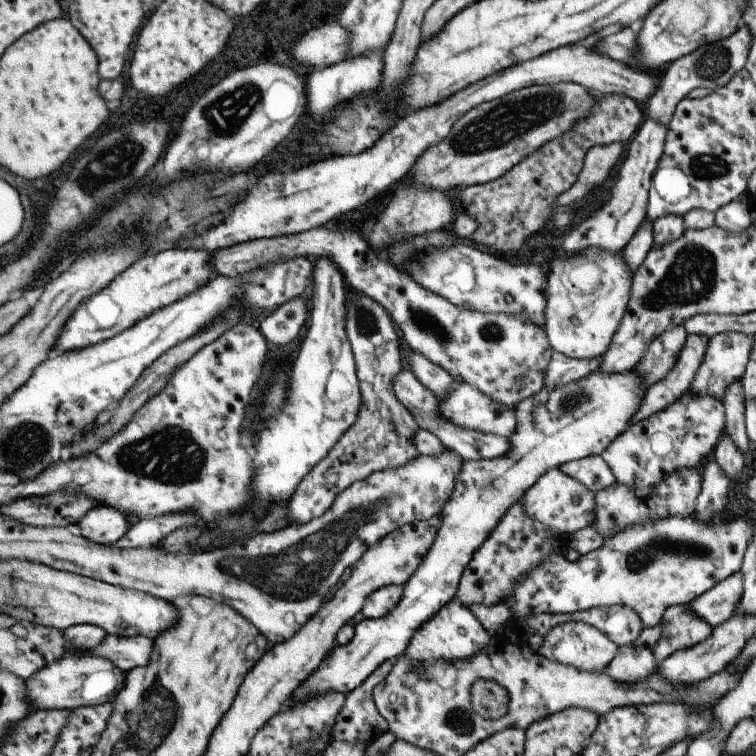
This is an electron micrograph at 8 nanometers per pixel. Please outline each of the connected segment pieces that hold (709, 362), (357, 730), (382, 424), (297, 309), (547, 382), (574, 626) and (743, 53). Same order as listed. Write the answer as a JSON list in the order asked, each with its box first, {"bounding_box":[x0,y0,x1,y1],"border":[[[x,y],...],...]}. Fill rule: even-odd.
[{"bounding_box":[689,333,752,400],"border":[[[717,333],[709,337],[701,364],[691,381],[689,394],[707,393],[720,400],[725,387],[742,377],[752,342],[752,337],[743,333]]]},{"bounding_box":[329,658,396,744],"border":[[[396,658],[385,659],[368,677],[359,685],[357,688],[350,690],[345,695],[344,703],[342,704],[340,713],[336,716],[336,721],[331,728],[329,734],[331,740],[343,741],[347,744],[361,743],[369,744],[372,743],[379,735],[388,731],[387,723],[385,719],[378,713],[376,706],[372,699],[373,687],[385,678],[385,675],[391,670],[393,663]]]},{"bounding_box":[289,294,419,522],"border":[[[355,294],[346,303],[344,331],[349,341],[359,380],[361,406],[353,424],[337,439],[311,472],[301,478],[297,490],[289,500],[289,522],[307,522],[321,516],[333,499],[352,482],[364,479],[378,470],[396,467],[415,458],[418,452],[413,446],[413,433],[419,429],[409,411],[395,398],[392,382],[401,371],[401,338],[395,324],[384,308],[367,295]]]},{"bounding_box":[258,297,306,346],"border":[[[293,297],[278,306],[259,323],[258,330],[264,339],[276,346],[285,346],[297,338],[306,312],[305,298]]]},{"bounding_box":[544,351,601,386],"border":[[[553,351],[544,372],[544,386],[561,386],[587,376],[591,371],[597,371],[600,368],[601,360],[601,357],[572,359]]]},{"bounding_box":[535,621,618,672],"border":[[[569,621],[551,627],[542,638],[541,647],[535,651],[539,657],[545,657],[550,661],[571,665],[580,671],[595,672],[605,670],[617,649],[618,646],[596,628],[585,623]]]},{"bounding_box":[647,24,752,127],"border":[[[741,24],[730,37],[723,41],[709,43],[673,61],[668,68],[665,68],[657,92],[651,94],[648,98],[647,116],[654,120],[654,122],[658,122],[661,126],[667,127],[675,105],[683,97],[687,97],[689,91],[695,88],[705,88],[712,92],[715,88],[727,84],[731,76],[744,68],[751,41],[752,34],[747,26]]]}]

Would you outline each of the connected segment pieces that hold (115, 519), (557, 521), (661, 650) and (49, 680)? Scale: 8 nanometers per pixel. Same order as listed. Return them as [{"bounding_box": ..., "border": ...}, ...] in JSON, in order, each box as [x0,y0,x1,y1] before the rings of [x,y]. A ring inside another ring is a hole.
[{"bounding_box":[77,505,131,545],"border":[[[95,505],[77,522],[79,537],[96,545],[113,545],[125,534],[131,520],[113,507]]]},{"bounding_box":[521,467,595,533],"border":[[[558,467],[546,470],[537,478],[524,492],[521,504],[524,513],[529,518],[555,530],[575,533],[579,529],[588,527],[595,520],[594,494],[580,482],[563,474],[561,468]],[[575,512],[577,512],[577,526],[575,526]]]},{"bounding_box":[652,604,712,666],"border":[[[688,604],[669,606],[663,611],[660,635],[652,648],[656,666],[673,652],[693,646],[712,633],[712,626],[699,618]]]},{"bounding_box":[24,655,125,711],"border":[[[69,655],[50,662],[24,679],[26,701],[39,711],[53,709],[72,711],[77,707],[98,705],[111,702],[114,694],[125,685],[125,673],[121,673],[112,664],[99,657]]]}]

